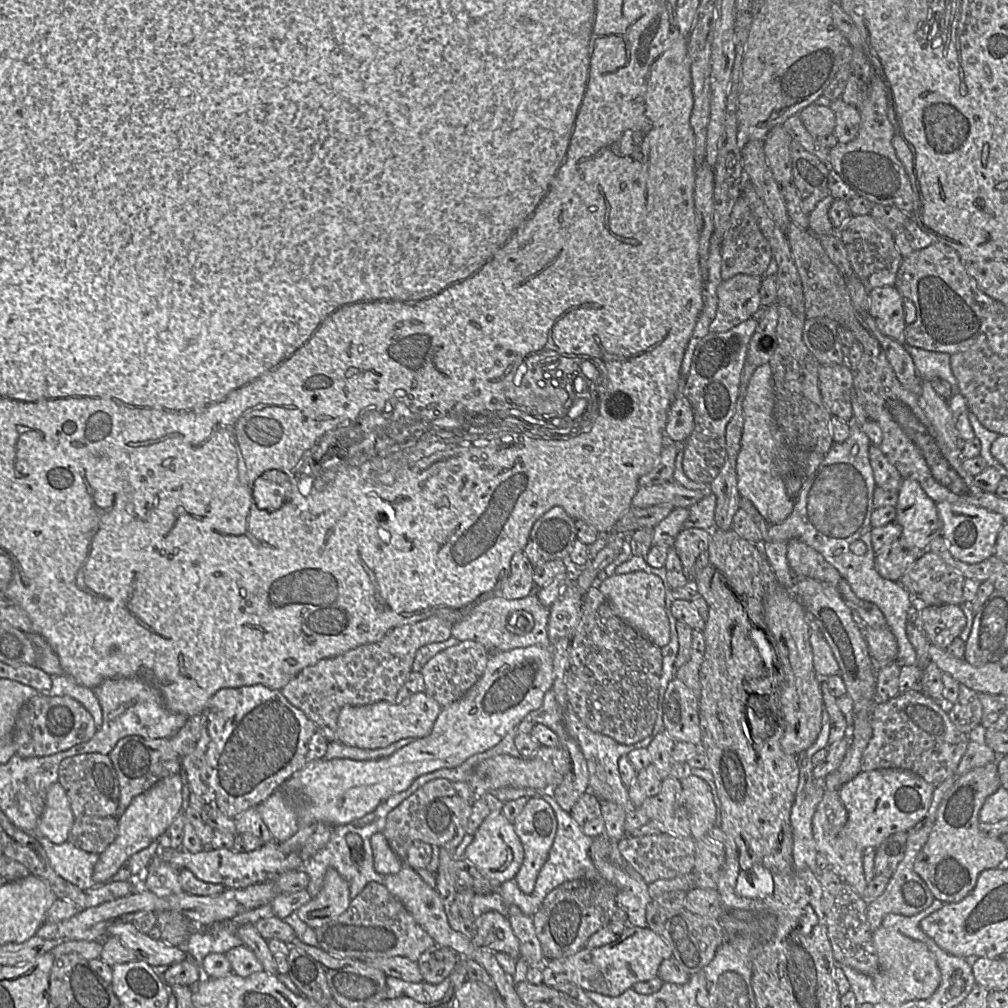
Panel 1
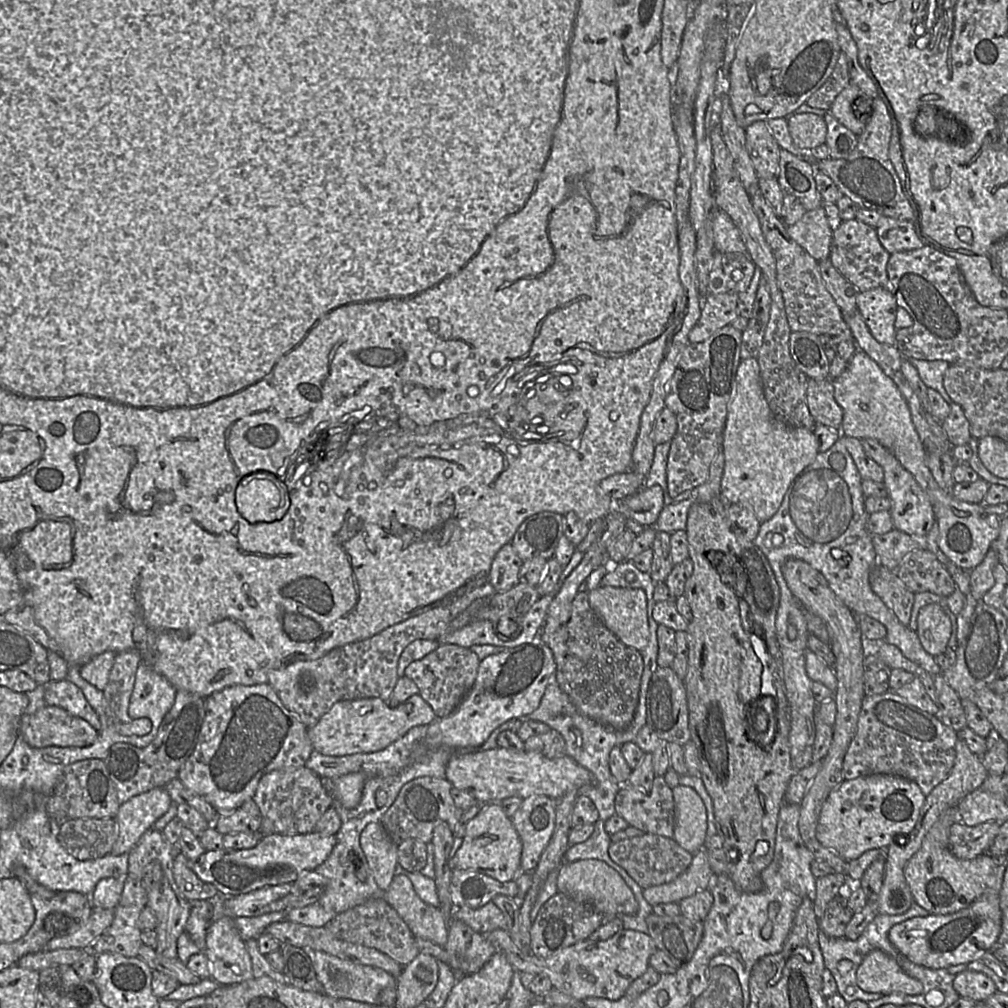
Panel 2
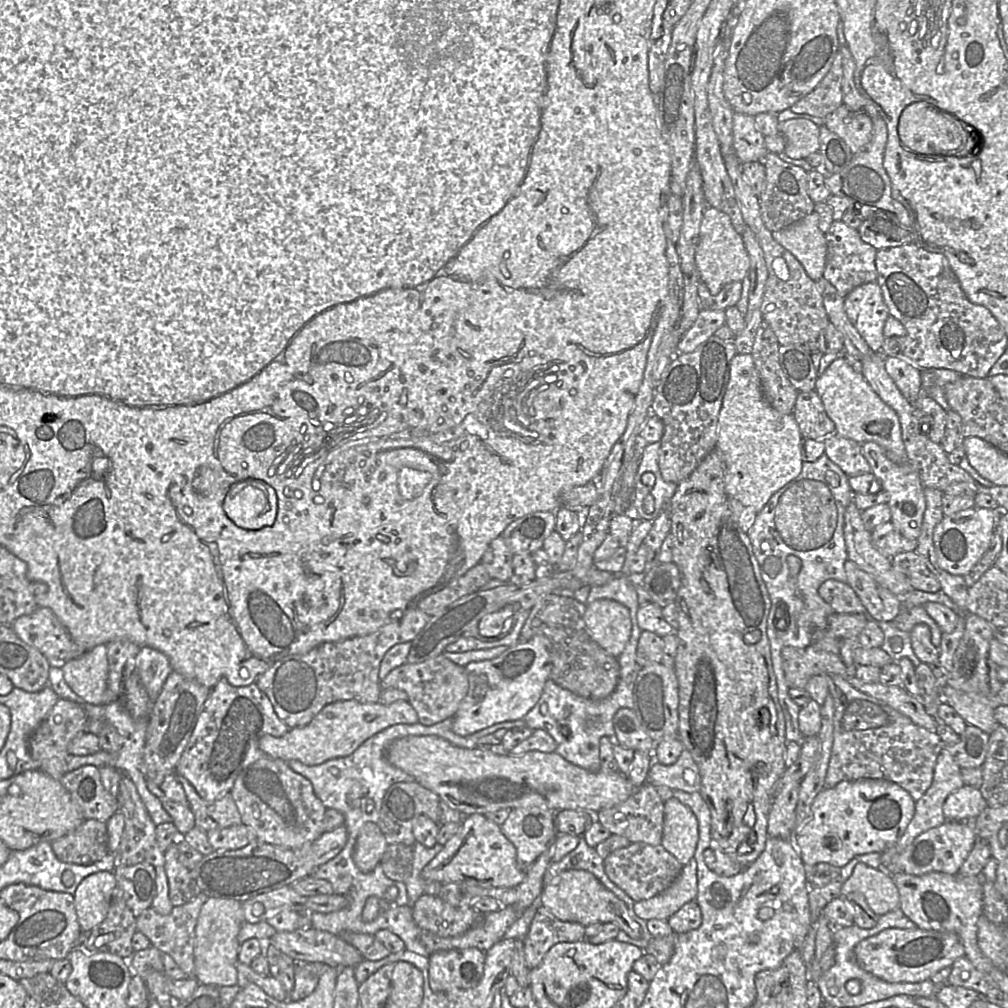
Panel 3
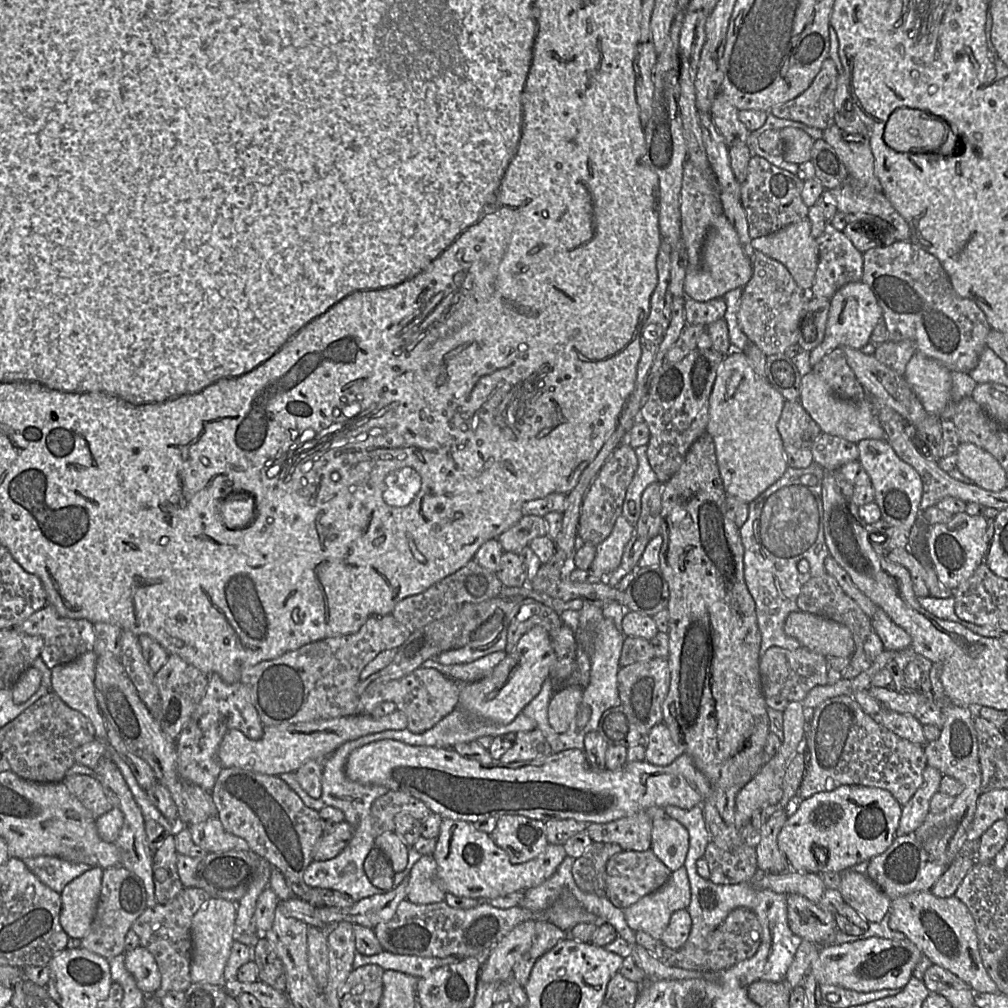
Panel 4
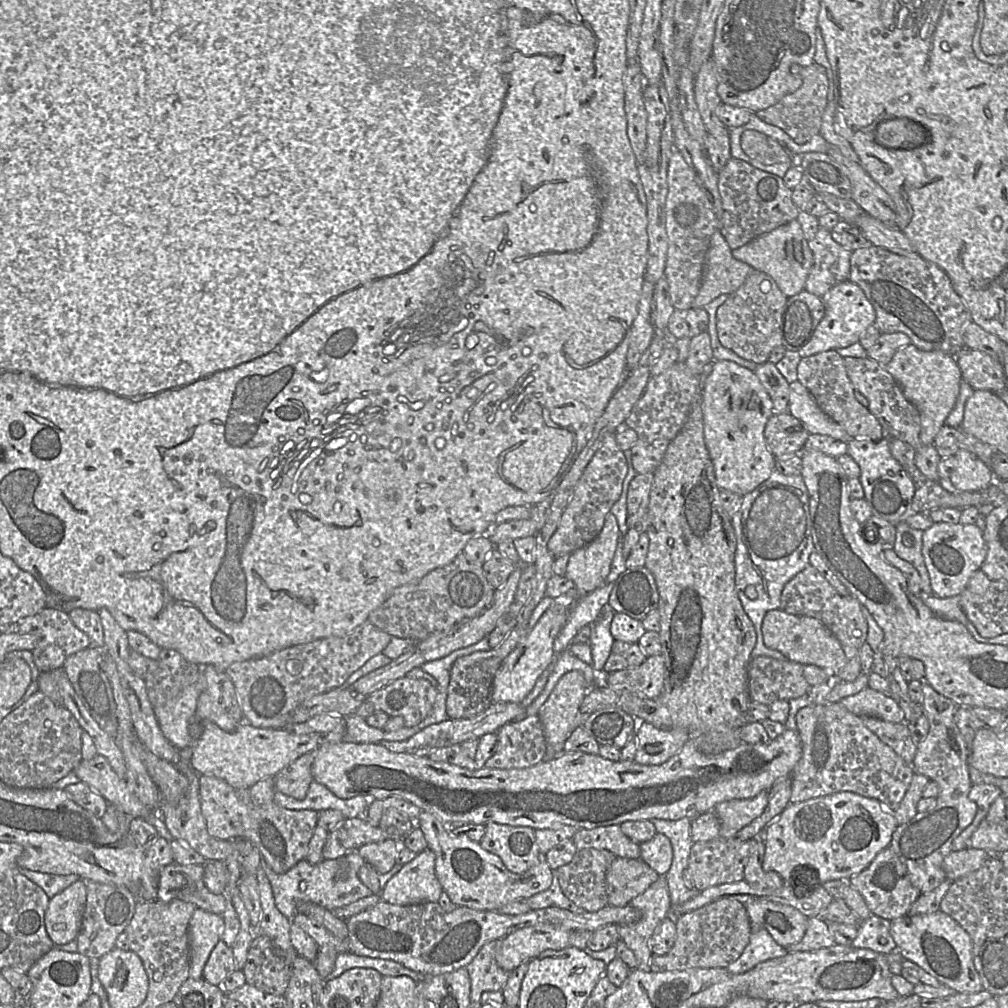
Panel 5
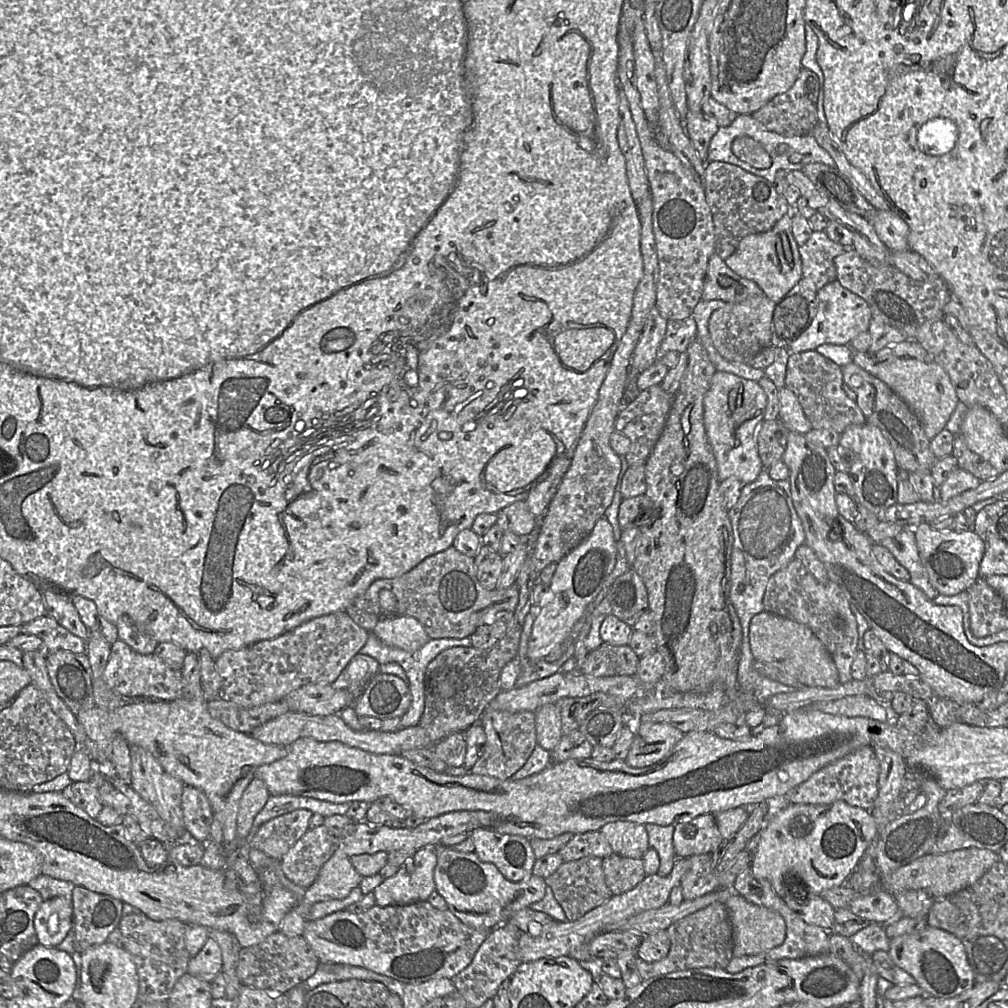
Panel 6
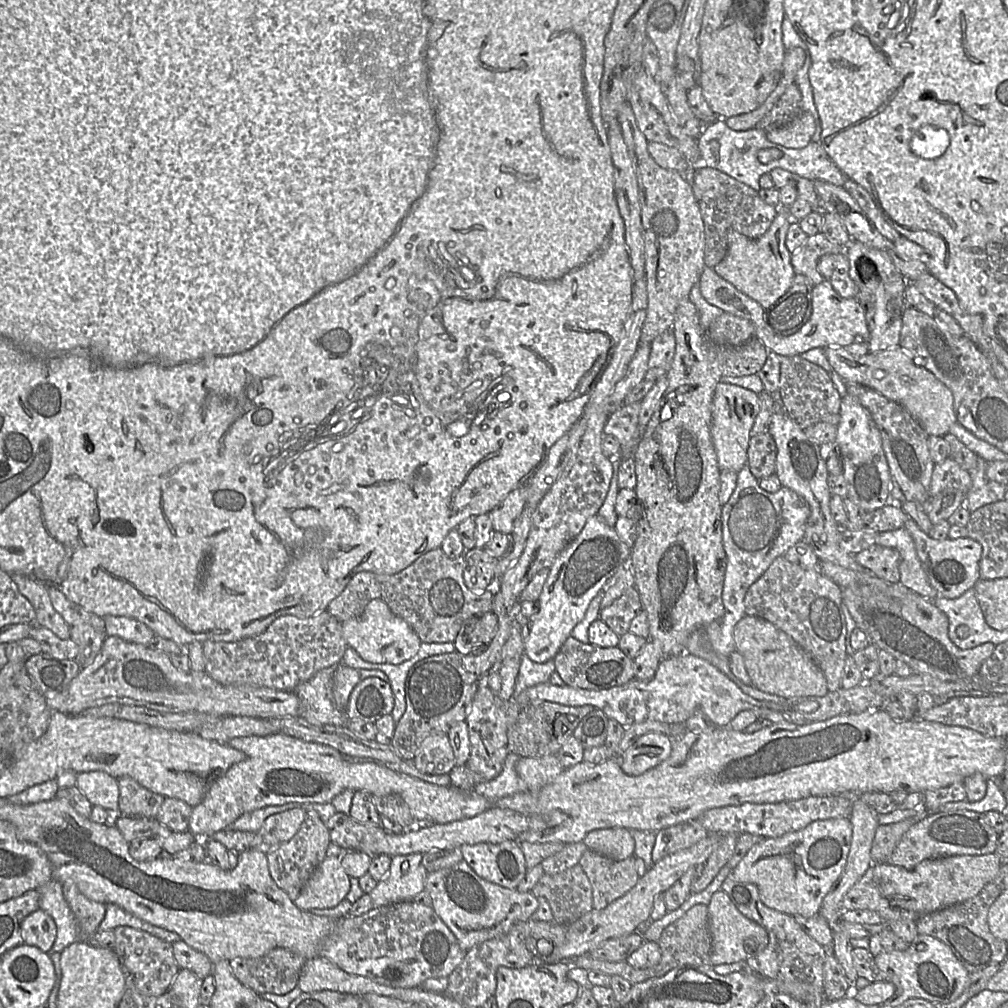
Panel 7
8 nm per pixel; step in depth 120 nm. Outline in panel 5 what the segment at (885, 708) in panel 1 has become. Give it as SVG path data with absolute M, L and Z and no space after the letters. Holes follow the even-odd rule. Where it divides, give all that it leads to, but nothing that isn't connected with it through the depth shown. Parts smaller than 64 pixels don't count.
M840 702L811 704L796 714L797 732L802 744L802 755L792 776L790 803L848 791L878 800L885 809L894 812L902 801L914 776L912 764L906 763L884 744L865 725L862 718L848 711Z

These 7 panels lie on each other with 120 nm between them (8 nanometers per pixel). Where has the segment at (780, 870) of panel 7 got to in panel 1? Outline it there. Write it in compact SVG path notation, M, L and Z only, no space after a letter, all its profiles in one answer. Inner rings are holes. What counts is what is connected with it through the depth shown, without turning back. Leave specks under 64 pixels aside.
M878 769L861 772L839 789L839 798L847 811L843 835L864 853L876 850L890 836L908 832L925 817L934 787L919 775L902 769Z

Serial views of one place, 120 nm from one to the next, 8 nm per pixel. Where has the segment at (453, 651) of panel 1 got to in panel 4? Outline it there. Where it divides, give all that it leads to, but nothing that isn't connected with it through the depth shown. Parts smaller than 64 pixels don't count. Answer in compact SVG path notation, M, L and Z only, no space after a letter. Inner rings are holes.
M421 666L402 678L369 686L360 695L359 713L370 714L377 705L385 701L394 702L396 710L407 716L407 729L414 733L422 733L433 728L458 706L459 683L436 669Z

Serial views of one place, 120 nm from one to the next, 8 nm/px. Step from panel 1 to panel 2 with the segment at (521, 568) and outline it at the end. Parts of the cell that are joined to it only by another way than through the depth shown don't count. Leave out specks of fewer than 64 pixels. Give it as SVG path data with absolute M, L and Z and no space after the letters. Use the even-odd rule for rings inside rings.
M511 543L505 544L495 555L488 574L489 582L498 592L505 592L520 583L519 572L523 560Z

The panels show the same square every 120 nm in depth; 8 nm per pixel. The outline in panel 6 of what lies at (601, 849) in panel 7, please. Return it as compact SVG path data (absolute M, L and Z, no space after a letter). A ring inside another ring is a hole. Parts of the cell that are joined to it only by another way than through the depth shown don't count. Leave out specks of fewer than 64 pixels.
M616 821L604 825L599 831L611 846L613 854L642 859L649 848L644 824Z

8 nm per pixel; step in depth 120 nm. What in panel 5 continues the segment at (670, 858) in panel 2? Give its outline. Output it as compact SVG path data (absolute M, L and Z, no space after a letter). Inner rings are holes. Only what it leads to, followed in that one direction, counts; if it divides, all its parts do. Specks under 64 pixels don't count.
M615 857L606 871L608 904L625 907L644 893L660 875L641 858Z

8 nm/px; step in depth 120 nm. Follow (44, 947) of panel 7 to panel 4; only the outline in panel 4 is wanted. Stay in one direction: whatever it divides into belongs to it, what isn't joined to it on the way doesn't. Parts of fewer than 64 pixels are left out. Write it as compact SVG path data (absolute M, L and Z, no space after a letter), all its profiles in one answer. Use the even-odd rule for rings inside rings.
M94 867L67 884L61 896L60 924L70 939L82 940L89 932L101 891L104 870Z

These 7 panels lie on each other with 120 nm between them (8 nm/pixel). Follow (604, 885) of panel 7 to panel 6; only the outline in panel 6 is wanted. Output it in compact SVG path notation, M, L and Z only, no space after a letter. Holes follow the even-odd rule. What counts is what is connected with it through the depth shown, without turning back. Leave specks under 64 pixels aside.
M612 854L602 860L605 882L612 895L632 889L646 876L641 858L626 858Z

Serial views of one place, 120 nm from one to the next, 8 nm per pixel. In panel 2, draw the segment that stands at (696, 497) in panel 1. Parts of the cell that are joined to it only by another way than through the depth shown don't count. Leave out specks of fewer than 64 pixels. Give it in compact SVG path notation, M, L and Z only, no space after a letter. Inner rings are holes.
M659 485L641 488L637 493L618 502L617 506L627 519L643 526L651 526L665 506L664 492Z

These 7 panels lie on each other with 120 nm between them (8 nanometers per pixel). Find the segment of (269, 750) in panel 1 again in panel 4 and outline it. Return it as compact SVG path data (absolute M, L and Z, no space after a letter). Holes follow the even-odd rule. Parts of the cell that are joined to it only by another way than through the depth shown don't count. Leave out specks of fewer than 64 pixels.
M219 674L208 676L203 697L187 725L174 741L179 775L186 781L211 791L223 769L218 759L218 749L225 733L237 729L250 739L259 739L264 732L258 712L252 702L251 693L240 681L228 684Z

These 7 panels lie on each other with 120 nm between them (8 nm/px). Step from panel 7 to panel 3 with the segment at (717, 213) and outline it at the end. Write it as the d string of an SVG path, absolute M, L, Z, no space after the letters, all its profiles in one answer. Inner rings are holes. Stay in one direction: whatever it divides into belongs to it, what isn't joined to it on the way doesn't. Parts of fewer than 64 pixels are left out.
M771 152L767 153L762 164L765 166L765 187L758 199L761 218L768 230L777 232L814 212L815 203L807 193L807 171L783 161L778 154Z

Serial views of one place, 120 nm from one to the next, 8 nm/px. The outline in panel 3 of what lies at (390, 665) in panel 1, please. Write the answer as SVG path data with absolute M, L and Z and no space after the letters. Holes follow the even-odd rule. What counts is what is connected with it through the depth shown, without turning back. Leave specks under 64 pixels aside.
M412 608L374 633L326 642L308 653L286 656L261 674L255 684L269 698L278 718L290 729L308 724L326 705L337 701L376 703L383 691L379 669L384 655L396 644L411 642L430 617Z

